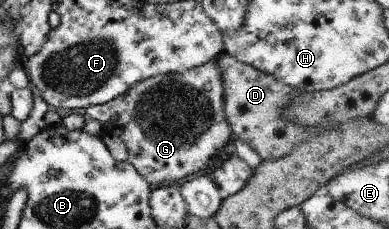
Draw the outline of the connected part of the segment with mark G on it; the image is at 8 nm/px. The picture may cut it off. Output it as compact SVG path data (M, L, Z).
M215 59L208 61L205 65L196 67L195 69L190 69L189 71L180 74L159 74L155 77L150 77L145 81L139 82L137 85L134 85L131 89L128 89L126 93L116 97L110 102L89 106L86 110L84 110L83 114L87 118L98 121L98 124L102 125L104 128L103 134L107 134L108 136L114 138L119 138L120 141L122 141L122 144L127 150L127 163L130 163L130 165L134 167L134 170L138 173L138 176L142 177L142 180L145 180L148 186L160 185L160 183L168 183L168 181L178 184L183 179L186 179L191 175L202 173L205 168L208 168L207 164L211 161L211 159L216 156L216 153L218 152L217 149L225 147L232 138L229 126L225 121L225 116L223 115L221 72L218 70Z

